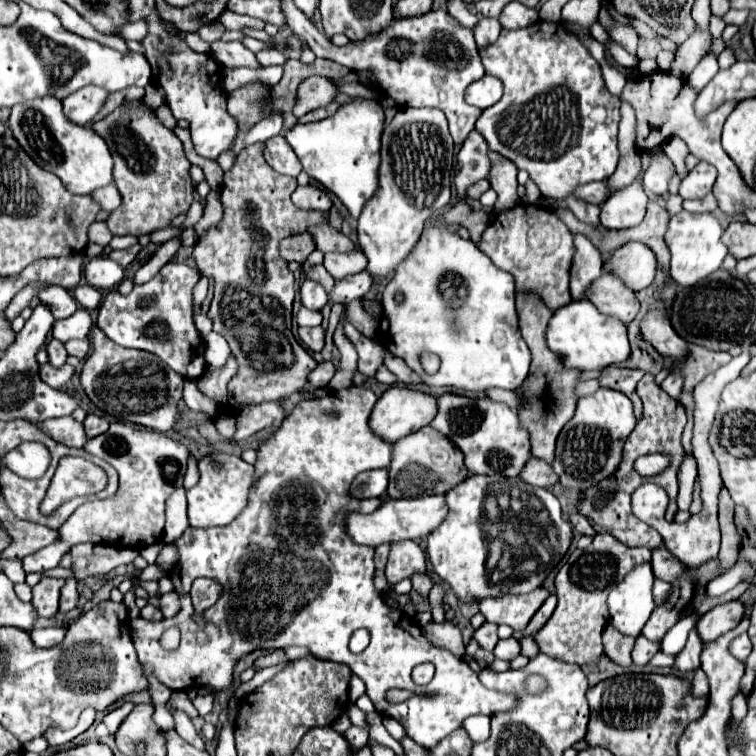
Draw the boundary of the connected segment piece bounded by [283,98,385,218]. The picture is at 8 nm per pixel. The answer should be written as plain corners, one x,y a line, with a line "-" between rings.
351,98
341,104
339,110
319,122
297,124
293,130
283,132
285,140
291,144
299,156
303,170
331,190
351,212
353,218
377,190
377,170
379,170
379,146
383,132
383,108
371,98

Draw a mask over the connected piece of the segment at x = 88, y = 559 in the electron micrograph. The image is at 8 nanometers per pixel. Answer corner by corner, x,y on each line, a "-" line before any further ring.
80,543
69,550
73,564
71,572
75,580
85,580
87,576
107,574
121,564
131,564
139,552
131,552
121,546
101,546
101,544

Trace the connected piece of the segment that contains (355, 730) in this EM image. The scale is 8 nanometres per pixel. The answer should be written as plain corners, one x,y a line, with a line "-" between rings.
351,726
347,732
345,732
345,738
349,740
351,748
353,750
361,750
365,744
367,744
367,730
359,728
359,726

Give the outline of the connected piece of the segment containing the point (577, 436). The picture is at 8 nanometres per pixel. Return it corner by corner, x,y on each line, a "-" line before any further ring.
599,388
595,394
579,398
573,418
557,436
553,470
565,490
587,490
603,478
615,474
621,462
621,450
635,428
631,400
611,388

